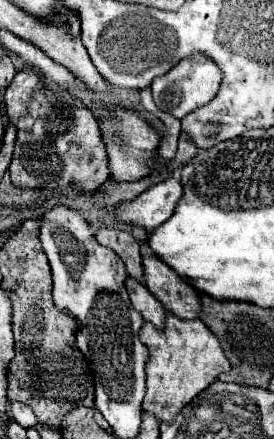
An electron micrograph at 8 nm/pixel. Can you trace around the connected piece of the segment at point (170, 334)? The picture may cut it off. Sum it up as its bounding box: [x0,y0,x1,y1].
[140,311,230,421]

